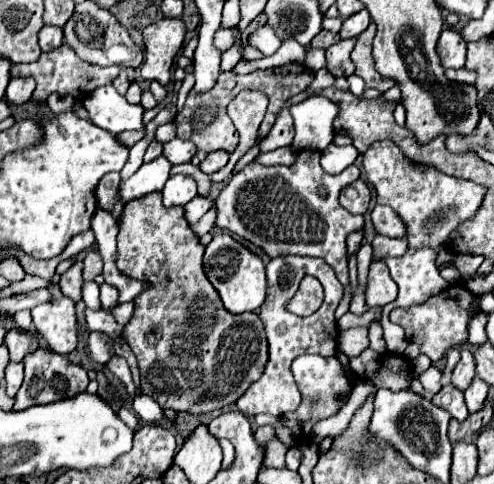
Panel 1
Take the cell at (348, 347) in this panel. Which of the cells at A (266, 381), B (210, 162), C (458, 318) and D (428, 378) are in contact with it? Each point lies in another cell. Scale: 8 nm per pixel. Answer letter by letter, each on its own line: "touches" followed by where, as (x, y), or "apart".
A: touches (336, 340)
B: apart
C: apart
D: apart

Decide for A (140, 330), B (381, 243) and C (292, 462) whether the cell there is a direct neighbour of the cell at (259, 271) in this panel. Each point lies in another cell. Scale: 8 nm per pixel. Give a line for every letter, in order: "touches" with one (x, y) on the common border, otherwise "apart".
A: touches (217, 290)
B: apart
C: apart

